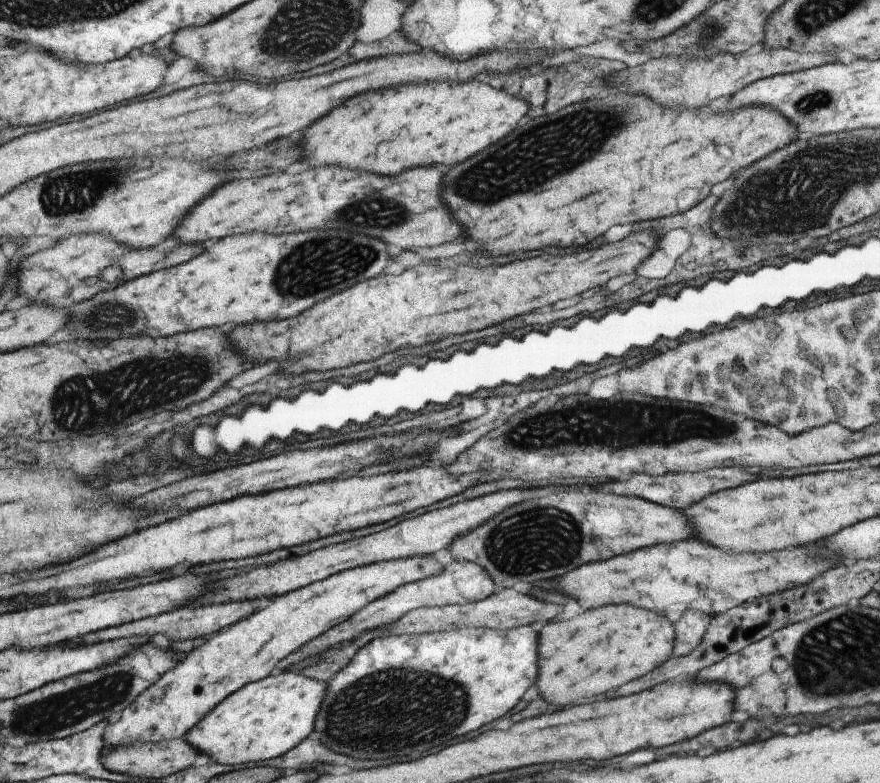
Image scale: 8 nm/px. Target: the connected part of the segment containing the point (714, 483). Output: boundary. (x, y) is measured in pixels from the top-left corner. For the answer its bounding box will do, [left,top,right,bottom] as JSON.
[601,468,757,510]

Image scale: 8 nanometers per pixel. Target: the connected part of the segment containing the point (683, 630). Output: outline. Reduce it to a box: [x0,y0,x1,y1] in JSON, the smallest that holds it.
[673,610,712,656]

